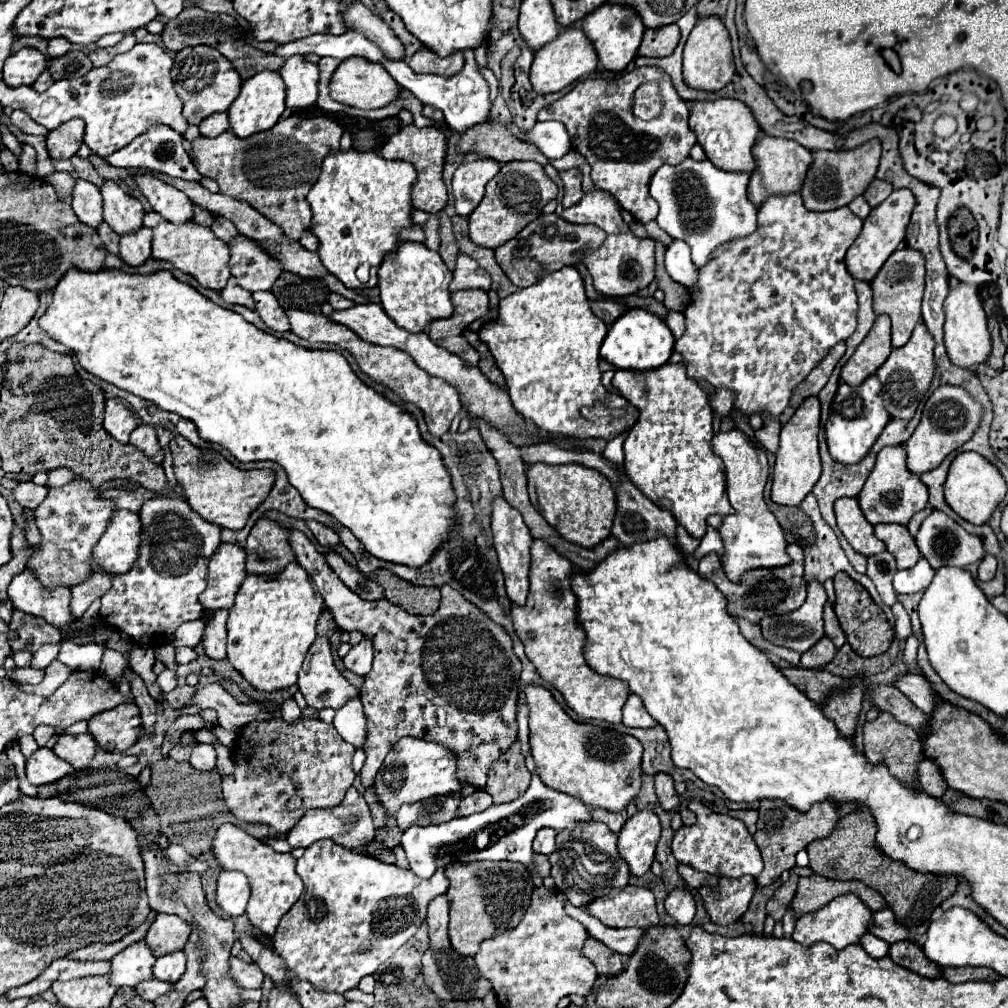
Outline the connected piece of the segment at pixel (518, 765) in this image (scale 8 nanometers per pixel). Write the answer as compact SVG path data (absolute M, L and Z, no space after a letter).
M516 741L510 751L506 751L498 761L492 763L488 773L486 791L492 795L494 803L508 803L520 797L528 789L530 771L524 765L520 743Z

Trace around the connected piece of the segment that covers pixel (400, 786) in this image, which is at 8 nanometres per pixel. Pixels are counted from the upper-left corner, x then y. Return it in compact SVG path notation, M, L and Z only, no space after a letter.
M402 737L386 755L374 785L386 811L386 821L392 821L402 803L416 803L436 795L462 795L466 783L458 777L458 757L452 749L416 737Z

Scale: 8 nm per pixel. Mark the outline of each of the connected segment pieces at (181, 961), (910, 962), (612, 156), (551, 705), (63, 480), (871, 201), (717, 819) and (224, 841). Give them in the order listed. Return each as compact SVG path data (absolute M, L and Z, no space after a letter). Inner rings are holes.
M176 951L176 953L170 953L166 957L156 959L152 973L160 981L176 983L182 977L184 969L186 969L186 955L184 955L184 951Z
M898 941L898 943L890 945L888 955L892 961L896 961L896 965L906 967L922 977L930 977L930 979L940 977L940 967L936 963L928 961L924 951L912 941Z
M638 67L620 79L586 79L580 81L568 95L540 109L540 121L560 121L570 133L574 151L582 153L592 167L592 181L598 189L612 193L620 205L632 213L640 223L648 223L656 217L658 205L650 197L648 185L652 173L660 165L678 165L684 157L690 155L690 149L696 145L696 135L688 127L688 103L682 101L670 81L670 75L660 67ZM656 81L664 99L664 107L658 119L652 123L640 121L632 115L634 91L642 83ZM616 119L620 123L616 123Z
M524 685L522 693L528 705L530 749L544 785L580 797L592 809L622 811L642 785L642 743L632 735L570 719L550 691L540 685Z
M54 469L54 471L48 471L48 487L58 487L58 485L68 485L68 481L72 481L74 473L70 469Z
M874 179L870 183L870 187L868 187L868 191L864 193L864 199L866 199L866 203L870 207L874 207L874 205L880 205L882 201L886 201L890 193L892 193L892 185L890 183L880 181L880 179Z
M690 801L688 809L696 815L696 823L692 827L682 827L674 835L672 853L678 859L678 863L690 865L710 875L726 875L726 877L742 877L742 875L758 877L760 875L762 871L760 849L756 847L754 837L748 833L748 829L744 827L740 819L714 813L700 801Z
M224 823L218 829L214 837L214 853L222 869L236 869L248 877L252 895L246 913L256 929L264 931L266 935L274 935L282 915L286 915L302 895L302 879L294 871L296 859L290 853L276 853L270 845L262 843L260 839L248 835L244 829L230 823Z

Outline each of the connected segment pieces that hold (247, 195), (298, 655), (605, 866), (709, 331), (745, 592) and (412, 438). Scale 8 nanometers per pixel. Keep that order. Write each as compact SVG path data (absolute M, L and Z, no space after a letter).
M292 115L248 139L240 139L232 131L214 139L198 137L192 141L190 159L202 177L210 177L220 185L220 193L250 203L258 213L278 225L284 237L298 241L312 227L312 211L306 195L312 183L318 181L324 157L338 151L340 137L342 127L330 117Z
M290 563L278 579L246 575L228 617L228 661L258 691L296 685L302 661L316 639L316 621L324 599L316 583L298 563Z
M600 821L580 823L574 831L560 831L556 837L556 851L550 855L552 877L556 881L556 889L568 893L568 901L574 907L586 907L598 897L606 897L614 889L624 889L630 881L630 869L624 865L618 853L618 837L608 829L608 825Z
M798 193L792 195L782 195L782 197L770 197L758 211L758 229L744 237L744 239L736 239L730 241L728 245L720 247L712 261L700 269L700 293L696 297L692 297L692 303L686 309L686 333L676 341L674 351L682 355L682 363L686 367L686 373L690 379L696 381L706 381L712 387L726 387L730 391L736 393L736 401L734 407L738 411L742 411L744 415L752 415L752 413L768 413L772 417L780 417L780 413L788 407L792 391L800 385L800 381L804 381L810 371L828 355L828 351L840 343L846 341L854 331L856 331L856 291L854 291L854 277L848 273L846 265L844 265L844 255L848 251L848 247L856 241L856 237L862 231L862 219L852 215L852 211L848 207L840 207L834 211L822 211L822 213L814 213L808 211L802 205L802 197Z
M796 545L792 549L792 563L786 567L778 567L778 569L754 569L748 571L742 579L742 583L732 583L728 581L728 577L724 577L722 571L722 563L720 557L716 553L708 553L700 559L700 567L698 573L706 579L710 579L720 591L722 595L728 599L728 611L734 617L744 617L748 621L760 621L764 615L770 613L788 613L794 611L798 607L802 607L802 603L806 601L806 581L804 581L804 551L800 549L800 545Z
M70 269L62 277L62 281L56 285L54 299L52 299L46 315L40 319L40 327L52 339L56 339L56 341L64 343L68 349L72 349L74 355L78 357L80 365L88 373L116 385L118 389L130 391L142 399L148 399L164 411L172 411L184 419L194 421L202 439L226 447L238 461L244 461L244 463L246 461L276 461L276 463L280 463L284 467L284 471L288 473L290 483L298 489L298 493L306 501L306 505L332 515L338 523L342 523L346 529L350 529L362 541L362 545L366 547L366 551L372 557L418 569L420 565L426 565L428 557L432 557L432 553L436 553L436 549L440 549L440 545L444 545L448 541L450 531L456 525L456 511L454 511L456 493L452 487L452 477L450 477L446 465L442 463L438 449L428 445L422 439L418 423L408 411L404 411L396 403L388 401L384 395L380 395L378 391L368 387L362 379L358 379L358 375L350 369L348 361L338 351L302 349L286 339L278 339L272 333L260 331L258 327L248 323L242 315L222 309L220 305L216 305L210 299L206 299L204 295L200 295L188 283L174 279L170 271L158 271L152 275L128 275L124 271L110 271L110 269L102 269L98 273L82 273L78 269Z

